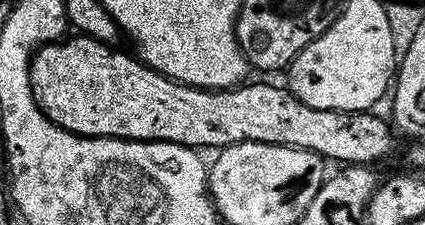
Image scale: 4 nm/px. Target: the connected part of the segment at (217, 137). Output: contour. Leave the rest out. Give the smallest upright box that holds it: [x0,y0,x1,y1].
[30,36,395,166]

